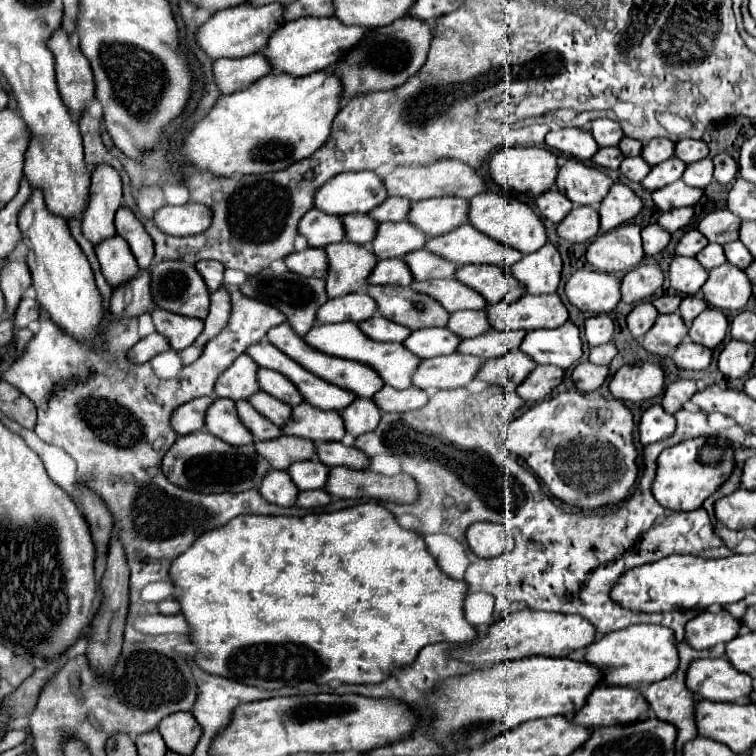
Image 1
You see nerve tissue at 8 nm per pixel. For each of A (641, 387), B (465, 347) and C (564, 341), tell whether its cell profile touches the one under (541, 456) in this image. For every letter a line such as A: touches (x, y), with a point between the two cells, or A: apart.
A: touches (619, 399)
B: apart
C: apart

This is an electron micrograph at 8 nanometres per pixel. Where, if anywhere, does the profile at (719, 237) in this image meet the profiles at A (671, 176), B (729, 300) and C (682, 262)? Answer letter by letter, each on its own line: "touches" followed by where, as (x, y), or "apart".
A: apart
B: apart
C: apart

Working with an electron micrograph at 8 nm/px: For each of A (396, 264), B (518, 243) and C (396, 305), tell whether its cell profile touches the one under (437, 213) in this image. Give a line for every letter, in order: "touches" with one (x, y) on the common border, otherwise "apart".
A: apart
B: touches (467, 211)
C: apart

